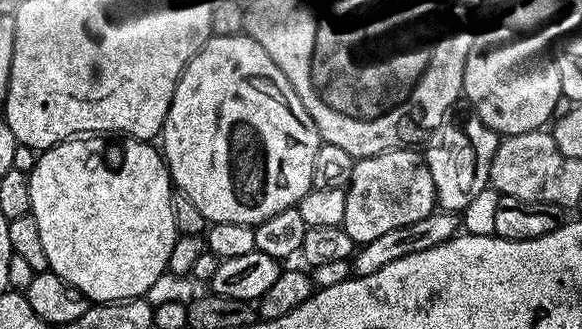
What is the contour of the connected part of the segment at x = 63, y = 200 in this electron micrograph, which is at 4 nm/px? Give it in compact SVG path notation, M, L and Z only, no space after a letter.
M71 139L62 141L59 145L53 145L39 156L36 167L28 174L30 178L30 190L32 191L32 203L30 213L36 219L36 227L40 227L40 240L44 242L44 252L48 255L50 264L49 272L60 275L72 287L76 287L91 302L103 301L130 301L134 297L146 297L149 289L161 279L162 273L167 272L166 264L168 255L172 255L172 247L180 235L174 218L175 186L170 180L170 171L166 168L166 159L157 148L153 149L150 141L137 139L129 142L130 146L122 153L122 166L119 169L109 169L106 166L106 157L98 145L93 145L90 139Z

